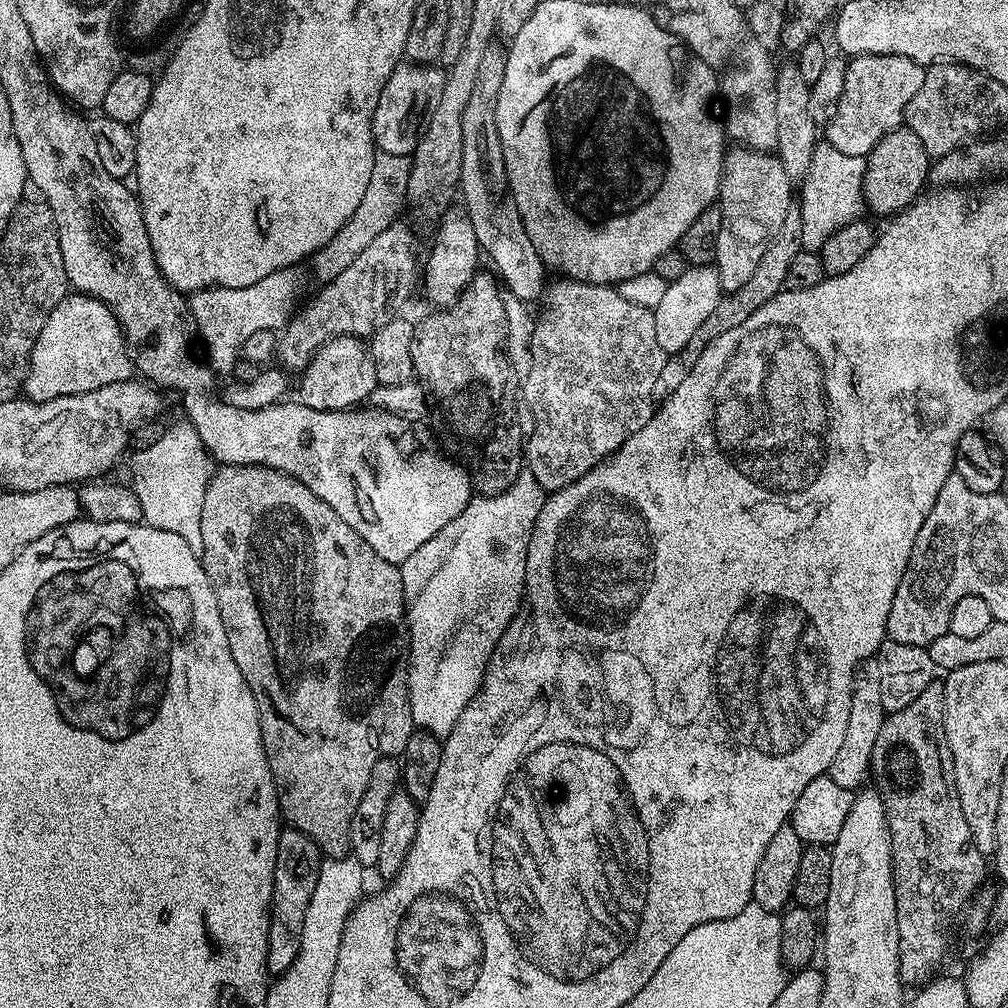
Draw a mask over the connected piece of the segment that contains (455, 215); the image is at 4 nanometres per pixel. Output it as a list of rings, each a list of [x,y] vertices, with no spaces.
[[[448,206],[443,209],[443,212],[445,211],[444,217],[441,218],[440,225],[436,228],[436,237],[432,240],[432,249],[428,252],[428,261],[425,264],[423,261],[422,264],[422,292],[424,288],[425,298],[430,303],[436,304],[432,306],[440,310],[447,308],[448,305],[454,303],[460,297],[478,270],[476,263],[482,260],[480,243],[478,242],[478,238],[474,238],[474,226],[470,226],[468,213],[464,211],[463,207],[452,207]]]

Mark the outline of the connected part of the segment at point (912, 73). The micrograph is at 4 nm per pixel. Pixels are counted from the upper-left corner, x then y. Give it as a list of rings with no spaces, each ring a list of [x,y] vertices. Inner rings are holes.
[[[898,54],[851,57],[844,69],[842,94],[823,125],[823,139],[834,146],[834,150],[842,150],[842,154],[867,158],[887,132],[904,124],[906,106],[910,98],[918,94],[924,74],[921,65]]]

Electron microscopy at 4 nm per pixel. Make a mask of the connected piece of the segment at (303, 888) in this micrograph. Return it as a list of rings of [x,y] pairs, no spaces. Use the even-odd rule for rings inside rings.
[[[285,827],[278,838],[278,850],[274,862],[274,886],[272,887],[272,913],[268,927],[269,973],[285,972],[298,956],[302,940],[302,922],[306,922],[306,906],[314,894],[318,882],[318,870],[322,853],[315,842],[306,838],[297,828]]]

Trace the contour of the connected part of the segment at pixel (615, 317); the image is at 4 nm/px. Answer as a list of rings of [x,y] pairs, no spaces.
[[[556,278],[547,285],[543,304],[532,331],[530,370],[522,376],[522,400],[528,403],[536,431],[526,436],[526,468],[551,494],[584,476],[646,426],[654,411],[654,386],[669,353],[658,346],[653,309],[627,301],[613,285]]]

